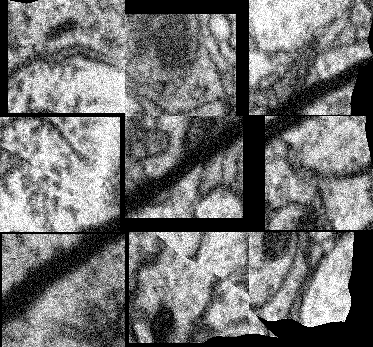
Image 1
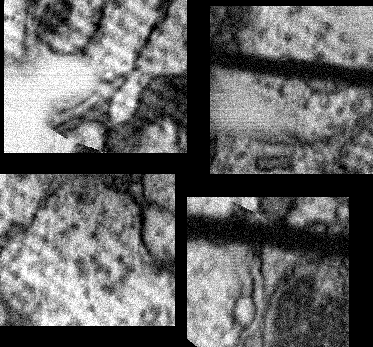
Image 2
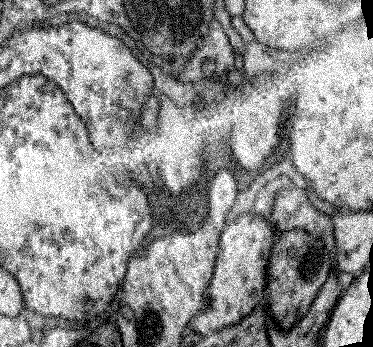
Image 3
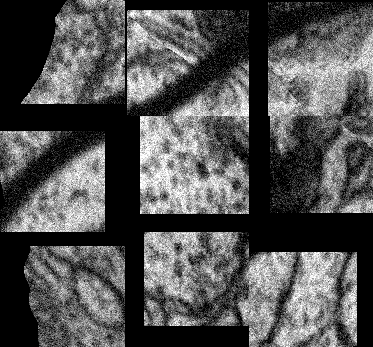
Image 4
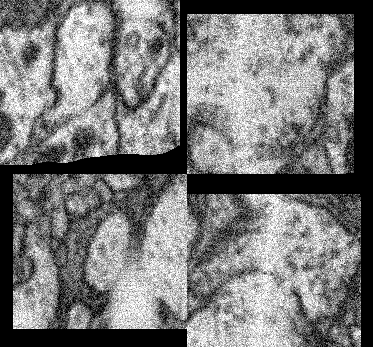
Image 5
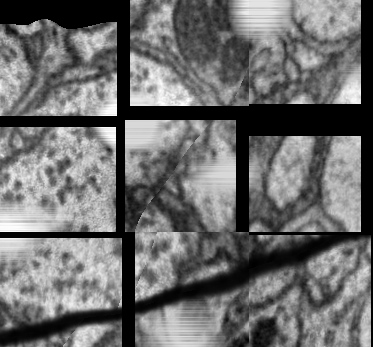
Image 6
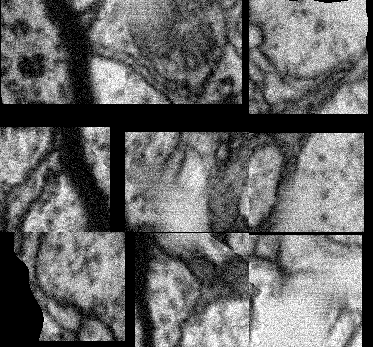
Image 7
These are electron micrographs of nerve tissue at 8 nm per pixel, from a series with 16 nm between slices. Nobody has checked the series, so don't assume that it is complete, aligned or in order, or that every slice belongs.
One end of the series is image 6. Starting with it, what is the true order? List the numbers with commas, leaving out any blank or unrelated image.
6, 5, 7, 3, 2, 1, 4

